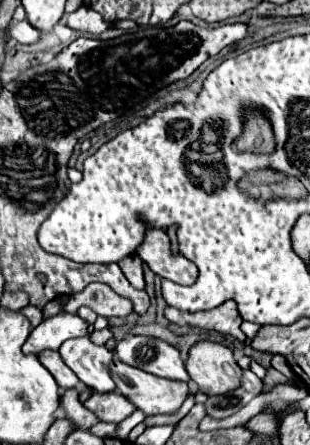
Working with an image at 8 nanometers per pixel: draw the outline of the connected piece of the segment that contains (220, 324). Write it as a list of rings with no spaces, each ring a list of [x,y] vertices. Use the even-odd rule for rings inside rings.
[[[225,301],[223,305],[211,309],[211,311],[199,311],[188,313],[167,306],[164,311],[165,317],[170,323],[179,326],[201,327],[201,329],[219,331],[225,335],[233,335],[239,341],[245,341],[245,333],[239,329],[243,319],[237,311],[235,301]]]

